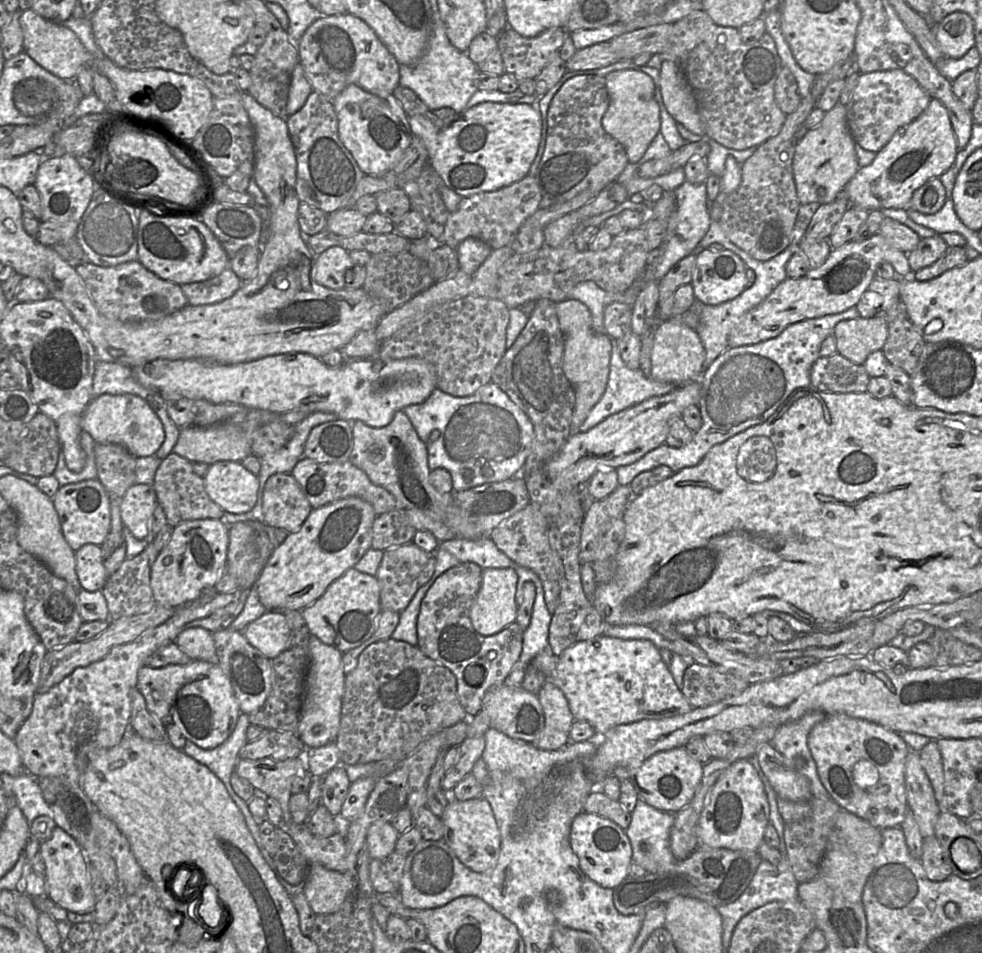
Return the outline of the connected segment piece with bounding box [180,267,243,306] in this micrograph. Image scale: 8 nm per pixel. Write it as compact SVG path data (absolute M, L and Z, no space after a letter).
M227 267L219 275L201 282L180 285L188 304L192 306L214 304L233 296L243 281Z

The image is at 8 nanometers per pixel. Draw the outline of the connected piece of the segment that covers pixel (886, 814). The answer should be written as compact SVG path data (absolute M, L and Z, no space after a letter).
M835 713L812 728L808 747L823 786L843 810L880 830L900 827L908 810L905 766L910 747L899 733L864 719Z

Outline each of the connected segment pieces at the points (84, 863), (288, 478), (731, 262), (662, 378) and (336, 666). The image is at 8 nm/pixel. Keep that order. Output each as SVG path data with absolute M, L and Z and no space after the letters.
M56 826L50 839L40 843L39 853L46 869L46 896L68 912L92 913L96 898L88 880L88 860L76 840Z
M291 473L270 476L263 493L263 522L289 533L297 531L313 509Z
M705 249L697 255L691 285L696 301L719 305L746 289L746 264L730 250Z
M680 320L660 322L655 331L651 352L650 377L656 381L673 383L677 386L697 380L703 373L706 352L695 330Z
M310 635L310 662L305 678L305 695L300 710L297 736L306 747L317 748L335 742L340 726L341 706L344 694L345 673L342 653Z

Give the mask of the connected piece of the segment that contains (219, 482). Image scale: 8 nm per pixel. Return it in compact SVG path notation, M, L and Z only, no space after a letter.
M216 462L209 466L203 478L206 493L224 512L242 514L254 508L259 478L241 462Z

